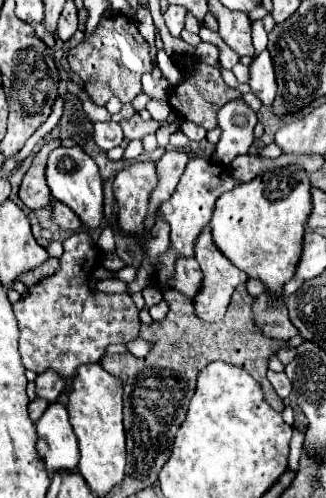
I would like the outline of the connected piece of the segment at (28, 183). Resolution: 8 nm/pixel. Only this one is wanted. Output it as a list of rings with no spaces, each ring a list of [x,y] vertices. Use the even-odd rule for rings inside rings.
[[[54,139],[52,143],[46,143],[38,155],[34,157],[28,173],[24,175],[22,179],[22,185],[20,185],[20,199],[22,203],[28,207],[28,209],[42,209],[46,207],[50,201],[52,201],[52,195],[48,191],[48,183],[44,179],[44,167],[46,167],[46,161],[48,161],[48,155],[52,149],[60,147],[60,139]]]

